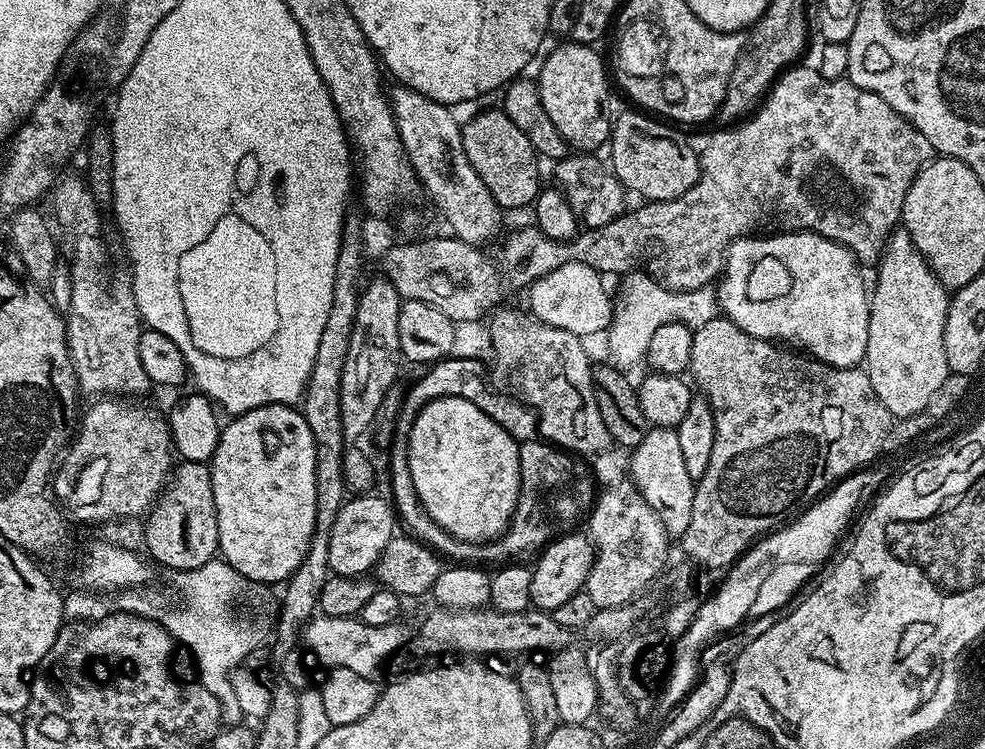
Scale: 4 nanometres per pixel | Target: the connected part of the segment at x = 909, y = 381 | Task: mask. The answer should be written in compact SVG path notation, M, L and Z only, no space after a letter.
M902 226L897 227L896 231L888 237L876 270L876 288L874 284L868 306L870 334L866 342L863 367L870 378L870 386L874 386L874 394L878 394L882 406L890 410L892 417L914 418L924 410L930 398L937 393L949 374L944 331L950 292L936 277L934 270L928 265L928 260L918 250L918 246L914 246L910 234Z

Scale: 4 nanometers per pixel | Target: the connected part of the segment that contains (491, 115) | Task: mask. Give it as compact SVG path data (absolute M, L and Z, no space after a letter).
M486 110L480 113L468 124L466 122L461 127L461 132L463 134L463 146L467 158L470 159L470 164L474 170L478 171L478 176L485 183L486 188L494 194L494 198L500 204L501 209L524 208L527 204L529 207L542 191L540 168L536 165L538 153L533 148L530 138L526 138L526 134L522 134L522 130L518 130L518 126L514 126L514 122L510 122L510 118L502 110L496 110L496 112Z

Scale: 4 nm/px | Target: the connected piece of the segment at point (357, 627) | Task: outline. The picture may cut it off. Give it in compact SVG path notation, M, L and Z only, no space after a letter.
M313 615L303 627L302 640L308 648L324 663L325 669L345 668L354 674L375 677L376 671L384 664L391 652L396 652L404 644L404 632L399 623L372 626L356 616Z

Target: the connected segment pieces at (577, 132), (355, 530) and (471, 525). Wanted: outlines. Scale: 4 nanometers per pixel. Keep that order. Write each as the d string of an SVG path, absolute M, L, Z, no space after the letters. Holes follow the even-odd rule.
M567 42L568 44L560 44L548 57L544 60L544 65L540 68L540 76L538 75L538 83L540 85L540 97L542 98L542 106L546 106L546 114L550 114L550 122L554 122L554 126L558 126L558 134L562 134L562 138L568 144L569 149L575 150L580 154L592 154L600 148L609 143L610 137L612 135L612 125L614 123L614 111L608 105L608 76L610 80L610 72L604 69L604 60L595 51L595 47L589 46L587 44L577 44L575 42Z
M356 494L353 498L345 499L334 528L330 533L329 569L337 576L363 577L363 572L371 573L380 555L392 541L394 529L394 508L385 497L379 494ZM372 495L372 496L368 496Z
M443 396L424 405L408 435L414 490L433 524L469 542L494 540L516 515L521 445L466 398Z

